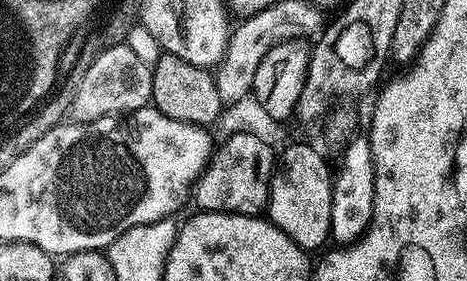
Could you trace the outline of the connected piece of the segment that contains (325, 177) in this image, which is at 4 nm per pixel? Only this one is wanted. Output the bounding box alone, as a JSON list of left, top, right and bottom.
[265,145,333,251]

